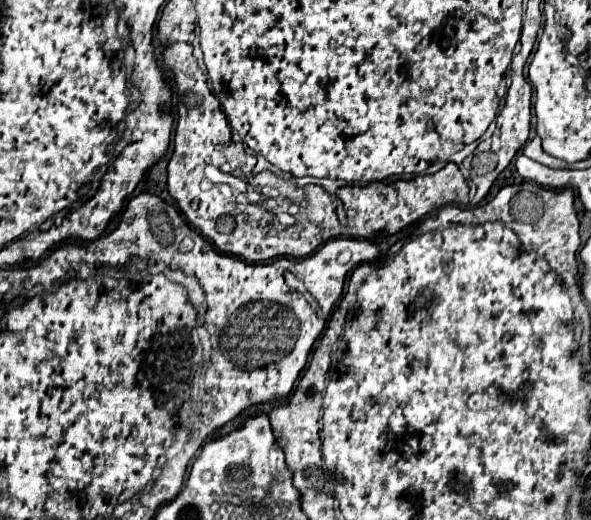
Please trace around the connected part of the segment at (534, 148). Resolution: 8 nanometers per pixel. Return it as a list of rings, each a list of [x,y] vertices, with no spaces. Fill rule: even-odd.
[[[534,136],[534,138],[526,144],[526,148],[524,148],[522,154],[528,156],[528,158],[532,158],[534,162],[540,162],[540,164],[548,166],[548,168],[570,168],[570,166],[572,166],[572,164],[568,164],[568,162],[564,162],[564,160],[558,160],[558,158],[548,156],[548,154],[542,150],[542,146],[540,146],[540,138],[538,138],[538,136]]]

